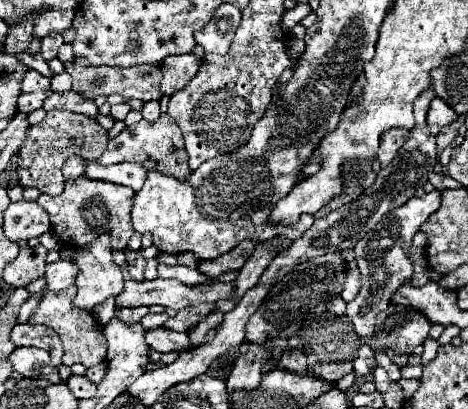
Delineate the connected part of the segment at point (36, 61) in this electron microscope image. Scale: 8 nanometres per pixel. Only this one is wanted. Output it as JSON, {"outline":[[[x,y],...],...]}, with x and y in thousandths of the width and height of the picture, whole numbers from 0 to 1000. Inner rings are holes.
{"outline":[[[68,93],[64,98],[64,112],[60,112],[58,122],[51,122],[51,132],[38,132],[38,147],[56,161],[56,166],[68,166],[68,171],[81,171],[90,186],[98,186],[98,191],[115,191],[120,181],[107,171],[107,161],[103,161],[103,152],[85,137],[85,95]]]}

